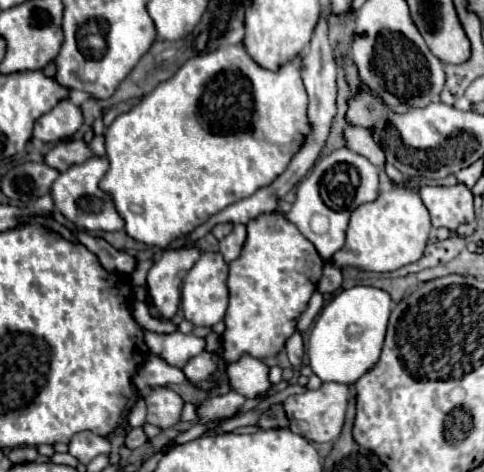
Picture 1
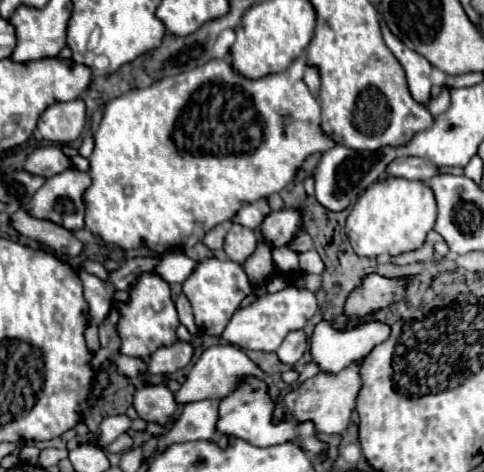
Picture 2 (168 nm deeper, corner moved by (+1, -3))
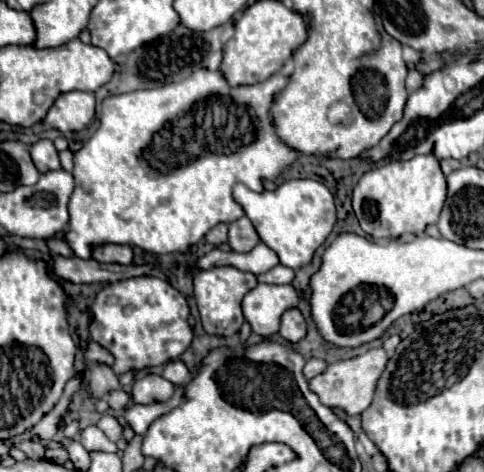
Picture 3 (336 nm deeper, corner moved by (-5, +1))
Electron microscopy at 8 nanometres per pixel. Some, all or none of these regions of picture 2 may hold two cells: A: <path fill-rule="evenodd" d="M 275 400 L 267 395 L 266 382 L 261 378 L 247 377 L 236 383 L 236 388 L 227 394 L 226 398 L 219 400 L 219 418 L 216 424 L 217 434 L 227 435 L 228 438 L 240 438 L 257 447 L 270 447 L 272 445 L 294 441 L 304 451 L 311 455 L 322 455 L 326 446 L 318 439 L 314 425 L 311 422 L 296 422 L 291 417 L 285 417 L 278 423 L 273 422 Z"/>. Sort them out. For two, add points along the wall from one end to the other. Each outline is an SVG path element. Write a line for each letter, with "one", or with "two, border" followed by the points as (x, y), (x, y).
A: one

